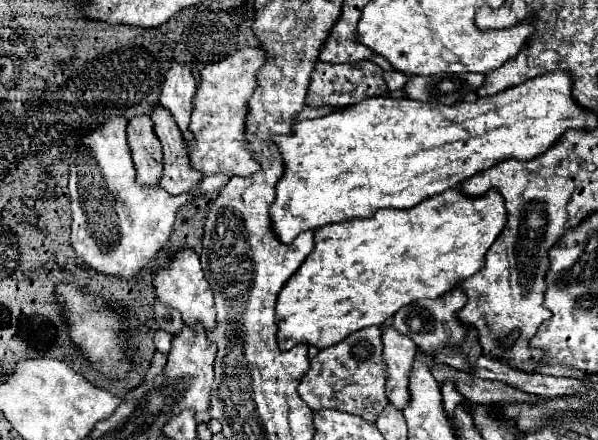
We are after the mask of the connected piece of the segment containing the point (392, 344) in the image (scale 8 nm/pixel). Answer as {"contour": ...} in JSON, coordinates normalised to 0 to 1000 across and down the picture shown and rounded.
{"contour":[[[657,741],[640,745],[640,823],[647,832],[647,905],[657,923],[674,932],[684,914],[684,841],[697,800],[694,777],[677,759],[664,759]]]}

